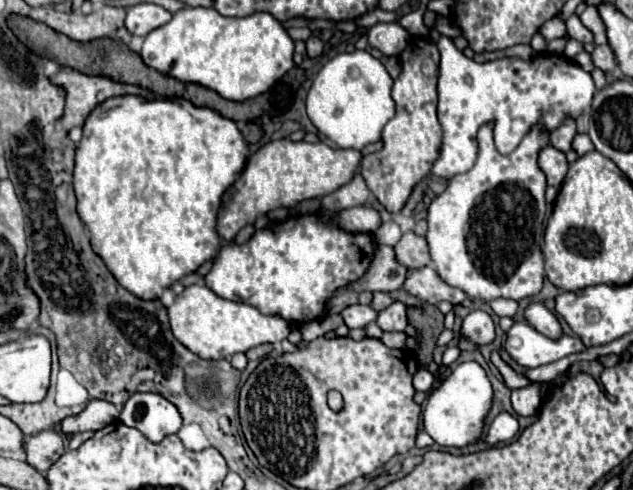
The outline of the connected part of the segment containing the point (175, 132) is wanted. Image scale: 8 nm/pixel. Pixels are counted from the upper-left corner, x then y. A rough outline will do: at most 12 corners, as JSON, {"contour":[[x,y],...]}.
{"contour":[[108,98],[74,170],[94,252],[150,300],[218,254],[248,146],[184,98]]}

